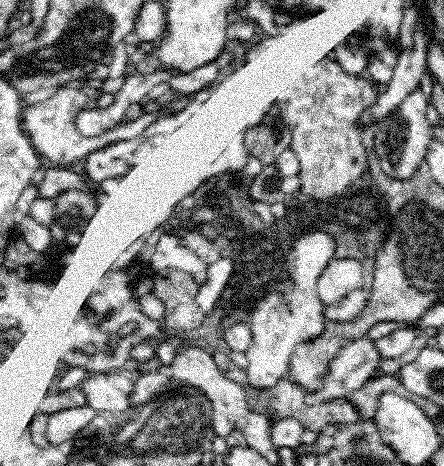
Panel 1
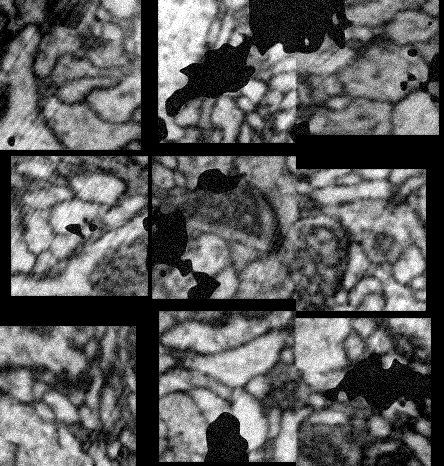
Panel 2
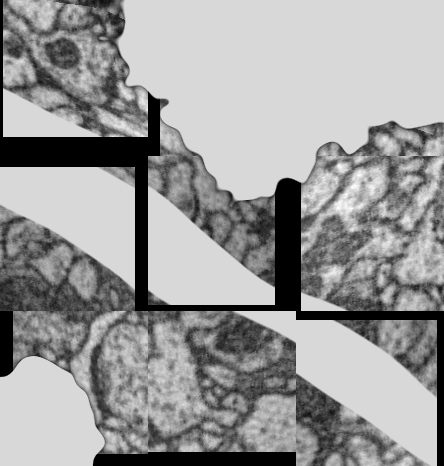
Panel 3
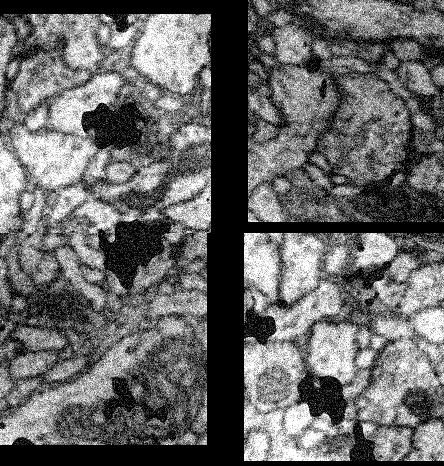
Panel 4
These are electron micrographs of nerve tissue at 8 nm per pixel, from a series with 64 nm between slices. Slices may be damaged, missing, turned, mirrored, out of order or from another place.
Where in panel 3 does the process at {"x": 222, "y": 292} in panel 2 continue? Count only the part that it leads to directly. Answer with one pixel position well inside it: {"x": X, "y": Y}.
{"x": 52, "y": 266}

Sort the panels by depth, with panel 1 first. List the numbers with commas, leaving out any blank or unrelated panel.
1, 2, 4, 3

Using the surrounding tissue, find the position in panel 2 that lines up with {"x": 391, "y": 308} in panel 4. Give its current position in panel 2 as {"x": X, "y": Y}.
{"x": 377, "y": 5}

